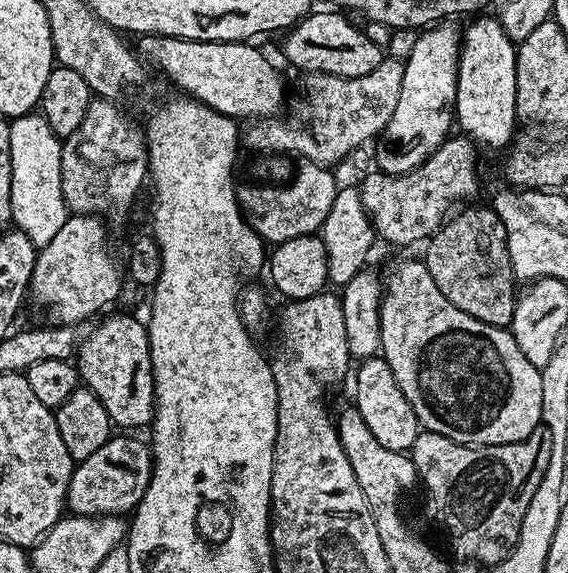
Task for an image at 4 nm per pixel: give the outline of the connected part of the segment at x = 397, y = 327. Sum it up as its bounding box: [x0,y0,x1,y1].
[379,262,542,447]

